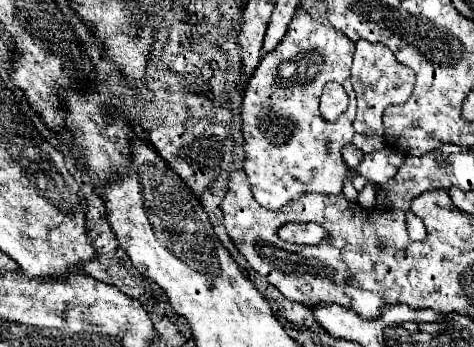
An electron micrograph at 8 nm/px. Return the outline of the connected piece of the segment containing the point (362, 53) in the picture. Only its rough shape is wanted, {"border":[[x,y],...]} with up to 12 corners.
{"border":[[358,41],[356,133],[382,137],[384,109],[416,79],[386,45]]}

